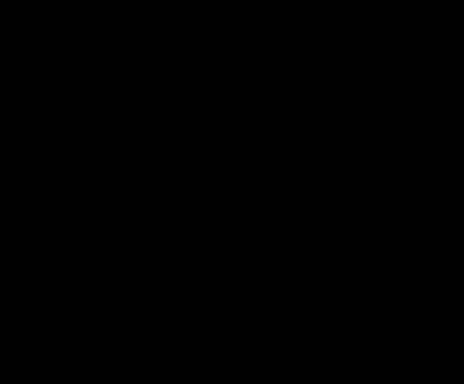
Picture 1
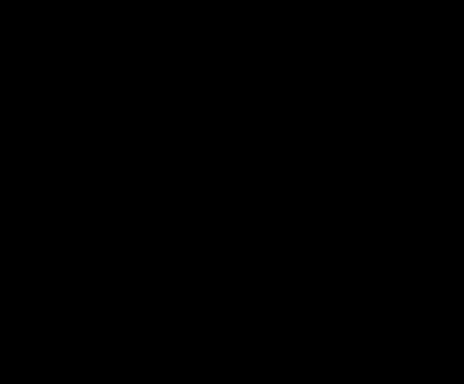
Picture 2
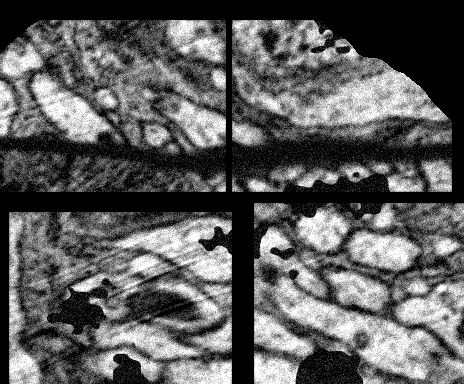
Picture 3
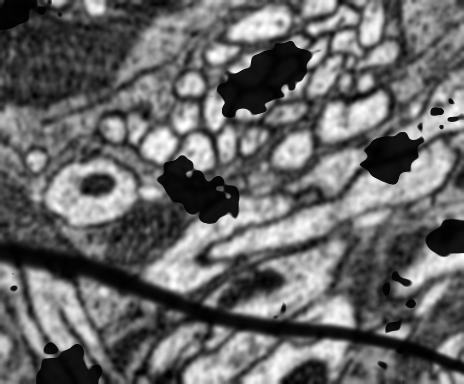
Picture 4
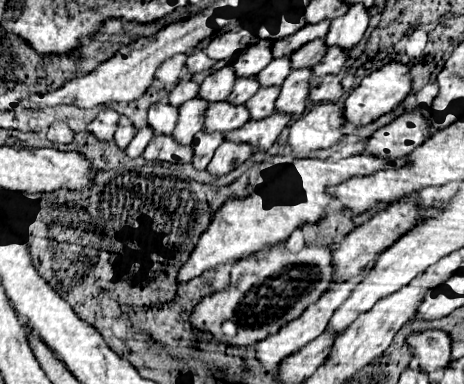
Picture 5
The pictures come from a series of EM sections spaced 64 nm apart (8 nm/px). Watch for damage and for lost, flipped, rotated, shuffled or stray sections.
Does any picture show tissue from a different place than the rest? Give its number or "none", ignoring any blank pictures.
none

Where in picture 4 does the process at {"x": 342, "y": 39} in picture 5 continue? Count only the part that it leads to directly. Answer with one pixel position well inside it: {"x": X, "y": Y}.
{"x": 374, "y": 20}

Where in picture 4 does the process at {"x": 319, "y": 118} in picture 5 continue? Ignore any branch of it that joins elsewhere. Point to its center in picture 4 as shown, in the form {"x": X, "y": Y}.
{"x": 290, "y": 154}

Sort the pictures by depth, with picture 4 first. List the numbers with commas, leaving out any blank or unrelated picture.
4, 3, 5

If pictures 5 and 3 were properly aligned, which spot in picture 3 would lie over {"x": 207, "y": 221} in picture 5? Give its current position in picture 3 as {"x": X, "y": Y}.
{"x": 186, "y": 225}

